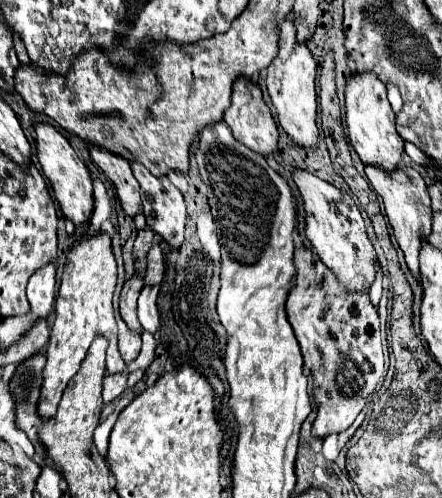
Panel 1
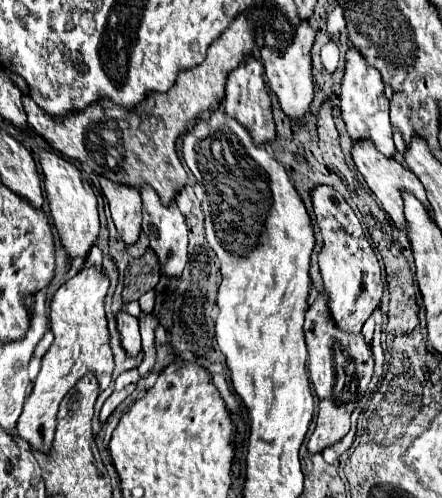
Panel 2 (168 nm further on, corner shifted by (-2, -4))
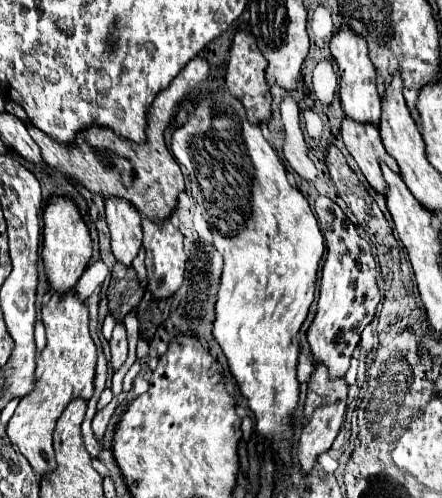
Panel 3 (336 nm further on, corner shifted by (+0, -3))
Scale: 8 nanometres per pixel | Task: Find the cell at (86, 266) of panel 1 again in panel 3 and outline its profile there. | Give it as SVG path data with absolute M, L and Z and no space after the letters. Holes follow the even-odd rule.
M74 291L60 297L52 293L50 301L42 305L42 323L46 327L46 347L36 357L36 387L26 395L12 415L6 433L12 445L24 455L38 477L56 469L52 431L58 417L72 399L90 399L94 393L94 367L96 367L96 345L88 331L88 309Z

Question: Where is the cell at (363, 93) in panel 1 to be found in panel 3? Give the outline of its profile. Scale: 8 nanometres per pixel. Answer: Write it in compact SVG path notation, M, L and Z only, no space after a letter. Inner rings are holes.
M346 25L330 41L330 53L340 73L340 103L346 117L360 121L360 123L380 123L380 95L376 91L376 69L368 57L368 47L362 35L354 33Z

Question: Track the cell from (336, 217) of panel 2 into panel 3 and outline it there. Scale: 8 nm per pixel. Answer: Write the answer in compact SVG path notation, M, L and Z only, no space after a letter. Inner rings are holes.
M318 197L314 203L314 213L326 239L326 261L320 279L318 311L308 329L308 345L314 365L324 365L330 377L344 377L344 373L350 369L350 359L360 341L360 333L372 321L380 303L374 277L376 263L370 243L358 235L354 223L332 199Z

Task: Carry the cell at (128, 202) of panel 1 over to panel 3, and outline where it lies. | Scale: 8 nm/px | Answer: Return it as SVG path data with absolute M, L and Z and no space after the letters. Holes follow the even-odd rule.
M120 199L106 201L106 221L110 229L110 245L116 261L130 267L132 259L142 247L142 227L140 213Z

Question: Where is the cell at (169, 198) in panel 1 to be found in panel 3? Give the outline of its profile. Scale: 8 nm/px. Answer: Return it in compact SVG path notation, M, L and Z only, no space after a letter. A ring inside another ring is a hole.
M142 217L142 231L144 231L142 245L146 251L148 291L154 295L154 299L168 299L180 289L180 285L184 281L186 253L182 247L182 233L170 221L164 221L164 225L156 225L156 223L148 221L148 217Z

